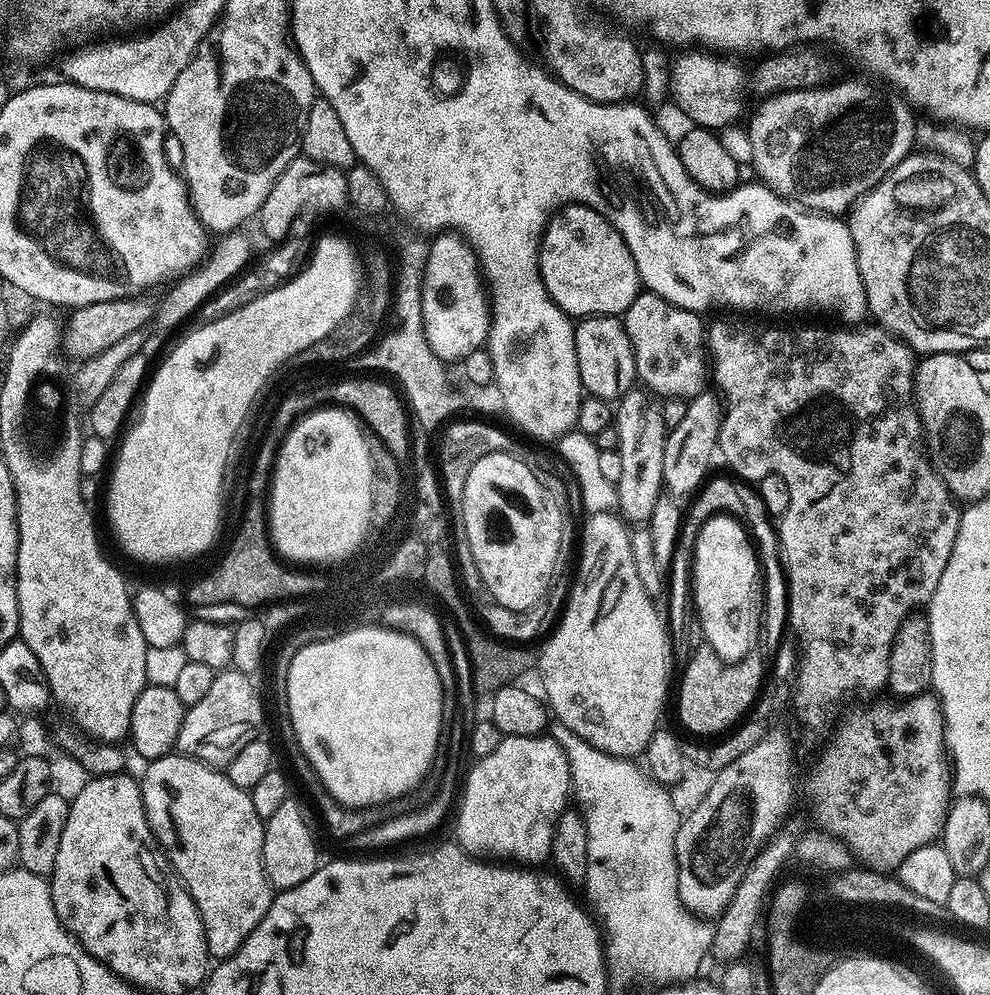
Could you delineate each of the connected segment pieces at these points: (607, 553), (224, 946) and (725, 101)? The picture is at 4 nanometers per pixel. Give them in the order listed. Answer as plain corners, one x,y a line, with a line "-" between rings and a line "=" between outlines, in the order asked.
615,511
594,512
587,519
580,536
580,565
575,565
574,579
558,616
560,625
538,648
538,667
545,679
547,707
559,723
606,754
636,758
662,724
660,715
674,669
670,632
661,609
656,609
657,601
638,578
629,525
=
169,754
149,760
143,767
144,776
139,777
139,782
148,825
202,918
209,957
232,956
238,946
246,942
254,926
262,922
266,910
270,910
272,905
274,889
266,878
262,862
264,821
258,810
254,810
251,795
245,789
234,786
234,782
230,782
219,767
203,764
183,754
=
688,50
685,56
675,57
674,63
671,65
671,99
682,111
688,112
688,116
692,119
693,125
701,128
711,128
713,130
721,130
727,126
731,120
736,120
740,116
740,92
742,96
742,85
745,83
746,76
736,64
731,64
731,59
725,58
720,54
709,54
704,50

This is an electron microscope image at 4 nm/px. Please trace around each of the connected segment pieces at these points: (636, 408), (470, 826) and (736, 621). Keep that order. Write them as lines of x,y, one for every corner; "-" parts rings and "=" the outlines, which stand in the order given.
633,390
620,397
614,408
614,425
620,439
618,451
622,458
622,478
618,478
615,485
618,512
625,521
636,526
652,517
654,502
658,502
665,487
662,458
666,454
669,429
664,423
663,411
657,405
655,408
651,399
647,391
=
548,734
505,735
498,750
479,757
475,763
469,772
467,769
468,781
463,781
462,795
458,800
460,813
456,816
455,839
459,847
477,858
495,858
500,862
515,862
520,866
540,866
536,864
551,857
556,823
570,804
572,775
562,746
=
721,514
709,518
706,522
706,526
702,526
702,530
696,539
694,559
692,561
692,579
690,581
690,592
694,597
694,612
698,617
703,643
707,645
707,647
712,648
714,650
714,654
718,654
718,658
722,658
723,660
727,660
729,662
746,658
757,647
756,640
759,641
761,639
760,617
762,611
762,584
759,579
756,581
756,572
758,576
758,553
757,549
754,547
753,541
750,539
749,529
745,527
745,525
741,523
737,517
727,514

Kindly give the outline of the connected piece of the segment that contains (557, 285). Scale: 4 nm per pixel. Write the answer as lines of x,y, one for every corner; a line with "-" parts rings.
567,204
549,220
540,240
542,282
550,298
573,318
619,317
642,291
627,239
600,212
587,204

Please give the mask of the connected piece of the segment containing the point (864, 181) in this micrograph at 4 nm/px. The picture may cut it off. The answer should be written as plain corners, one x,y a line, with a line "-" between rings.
848,80
845,84
832,82
827,86
787,92
786,94
771,96
768,100
759,101
755,105
757,107
756,113
748,120
748,144
752,147
752,164
756,167
757,174
760,175
757,176
759,183
765,184
771,192
777,192
785,200
791,200
799,207
811,210
816,214
844,214
853,206
859,204
863,196
868,195
874,186
878,186
891,174
894,166
898,166
898,162
902,162
909,156
913,151
916,138
917,121
915,119
912,120
913,109
906,103
903,95
891,94
892,96
887,96
883,92
883,90
885,91
883,87
877,86
875,83
872,84
863,84
860,80

